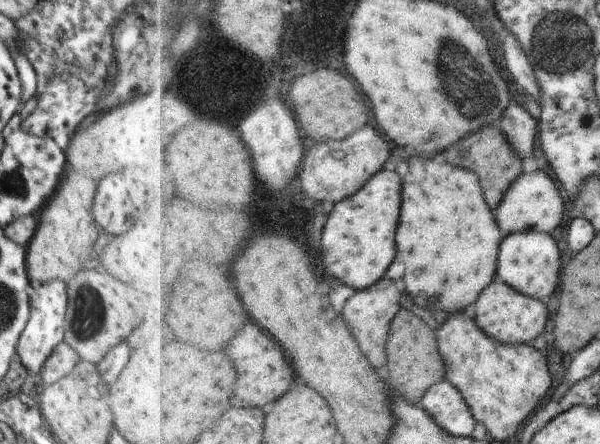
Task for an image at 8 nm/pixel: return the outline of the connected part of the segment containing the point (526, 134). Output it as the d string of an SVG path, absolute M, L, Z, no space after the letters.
M512 101L507 113L503 115L502 127L511 141L511 147L519 153L521 159L533 155L539 125L539 120L527 109L523 109L517 101Z

